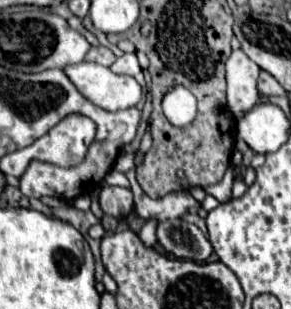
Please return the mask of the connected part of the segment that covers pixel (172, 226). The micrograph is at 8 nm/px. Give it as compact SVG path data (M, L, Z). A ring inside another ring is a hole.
M183 219L161 221L157 227L157 241L169 255L191 261L209 261L213 247L209 239L191 223Z

